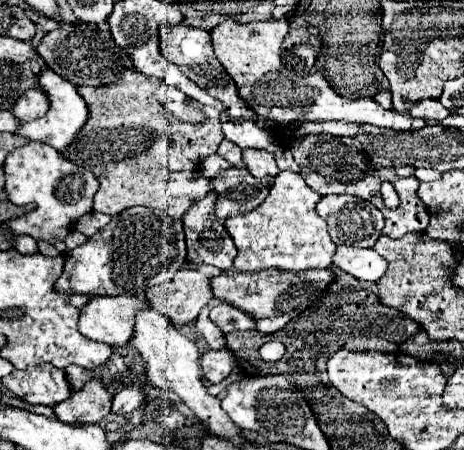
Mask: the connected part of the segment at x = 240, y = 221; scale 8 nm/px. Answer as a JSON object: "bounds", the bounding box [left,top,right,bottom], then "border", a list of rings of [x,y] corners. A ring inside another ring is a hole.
{"bounds":[225,171,335,273],"border":[[[279,171],[279,177],[275,177],[275,185],[271,185],[263,205],[247,215],[229,217],[225,221],[225,227],[239,251],[235,257],[235,269],[253,273],[261,269],[305,271],[329,267],[335,243],[329,237],[327,221],[315,213],[319,199],[321,195],[315,193],[299,173]]]}

